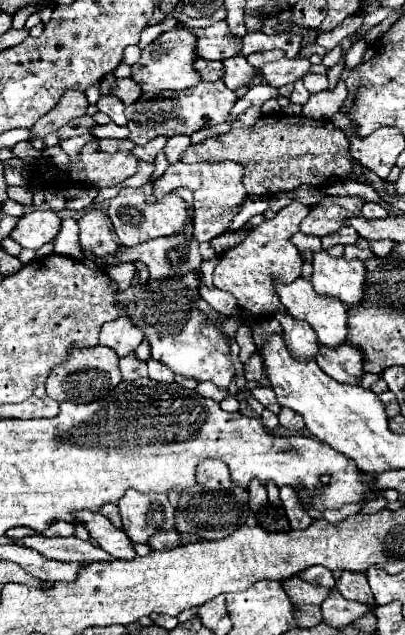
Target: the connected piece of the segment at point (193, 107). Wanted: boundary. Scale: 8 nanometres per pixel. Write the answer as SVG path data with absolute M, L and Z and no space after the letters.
M222 81L198 83L196 87L174 91L174 95L168 95L168 97L164 97L164 93L142 95L140 101L126 107L128 129L130 129L128 139L134 141L136 145L144 145L158 135L164 135L164 137L192 135L194 131L230 121L230 109L234 107L234 103L236 103L236 95Z

